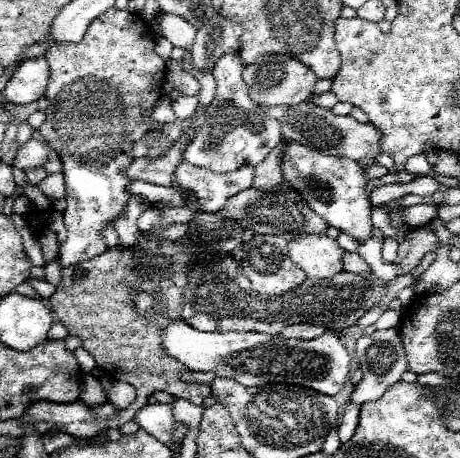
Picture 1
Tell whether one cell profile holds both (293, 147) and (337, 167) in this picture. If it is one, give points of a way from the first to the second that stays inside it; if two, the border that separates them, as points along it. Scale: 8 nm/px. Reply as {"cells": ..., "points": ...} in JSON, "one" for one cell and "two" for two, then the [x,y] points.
{"cells":"one","points":[[315,157]]}

